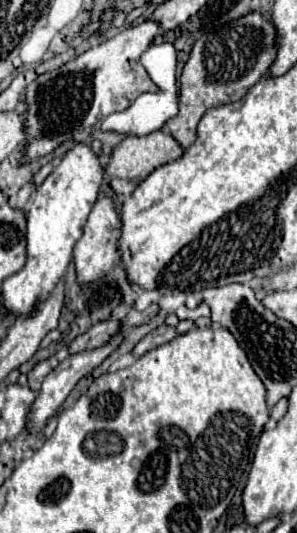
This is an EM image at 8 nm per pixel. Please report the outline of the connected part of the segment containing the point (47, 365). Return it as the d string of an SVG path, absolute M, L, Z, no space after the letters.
M50 356L50 358L44 360L44 362L38 362L38 364L28 372L28 386L30 386L34 392L38 392L40 386L42 386L42 380L44 380L56 366L58 366L58 358L56 358L56 356Z

